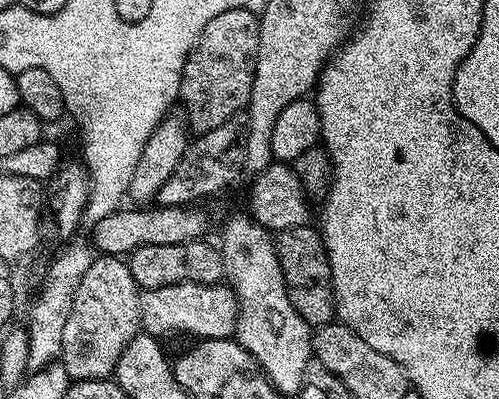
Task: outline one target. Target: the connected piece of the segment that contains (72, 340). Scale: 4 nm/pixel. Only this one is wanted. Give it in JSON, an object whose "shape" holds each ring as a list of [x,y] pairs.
{"shape":[[[97,254],[93,258],[90,269],[86,269],[86,274],[78,285],[78,293],[74,293],[74,305],[70,309],[70,317],[66,317],[62,333],[59,362],[63,363],[72,381],[106,379],[115,372],[118,357],[122,357],[126,345],[130,345],[130,341],[141,330],[140,292],[141,288],[136,286],[127,262],[121,256]]]}

